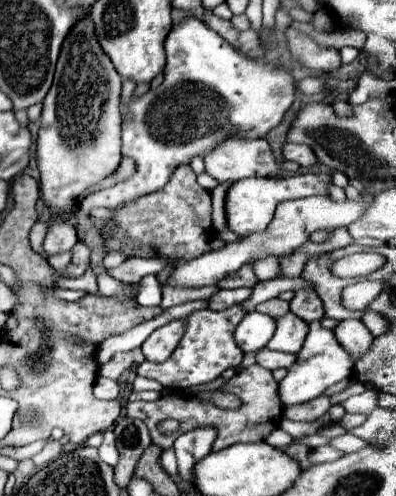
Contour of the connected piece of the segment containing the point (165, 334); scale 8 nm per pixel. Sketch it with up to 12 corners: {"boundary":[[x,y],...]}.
{"boundary":[[185,319],[155,329],[141,345],[145,359],[167,361],[179,345]]}

